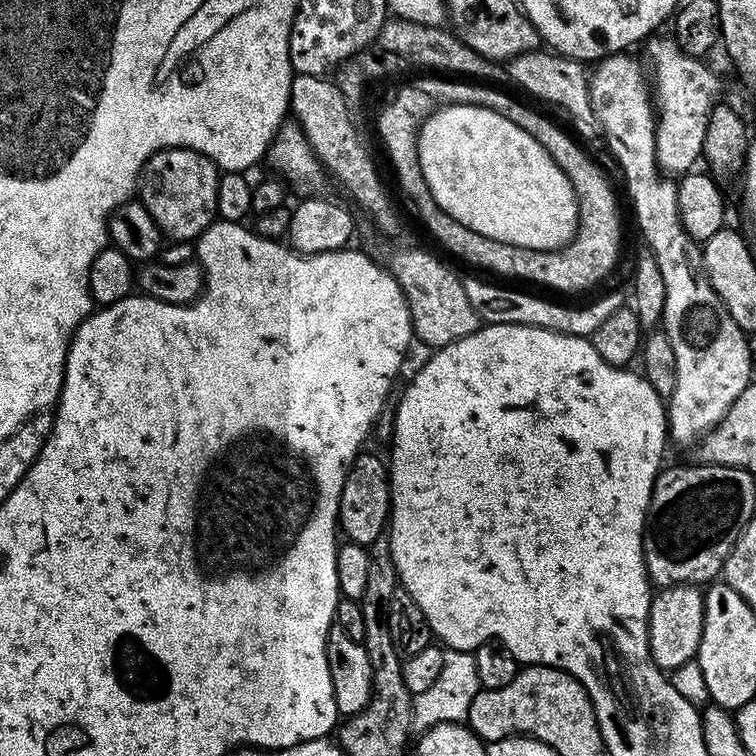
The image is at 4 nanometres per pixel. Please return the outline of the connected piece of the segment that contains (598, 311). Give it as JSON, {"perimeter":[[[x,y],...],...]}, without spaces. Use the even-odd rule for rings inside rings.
{"perimeter":[[[464,280],[466,298],[470,298],[470,306],[479,314],[485,325],[509,324],[519,328],[541,328],[542,330],[554,330],[567,336],[595,337],[600,329],[612,315],[618,314],[618,310],[625,307],[626,300],[620,292],[612,292],[601,300],[593,302],[589,308],[571,308],[568,304],[559,304],[556,300],[547,300],[544,296],[531,296],[528,292],[519,292],[519,287],[505,286],[500,282],[487,284],[484,280]]]}

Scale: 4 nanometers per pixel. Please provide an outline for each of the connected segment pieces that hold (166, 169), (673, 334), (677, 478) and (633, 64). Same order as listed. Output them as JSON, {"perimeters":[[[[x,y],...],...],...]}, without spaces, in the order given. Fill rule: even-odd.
{"perimeters":[[[[169,148],[168,151],[153,156],[142,173],[142,203],[150,210],[154,222],[165,237],[173,236],[176,240],[196,242],[203,232],[209,231],[212,225],[217,223],[221,177],[216,165],[207,156],[190,152],[186,148]]],[[[708,279],[702,285],[675,282],[673,292],[667,293],[664,299],[663,324],[663,335],[667,336],[674,346],[676,359],[676,389],[666,404],[670,436],[675,443],[677,440],[680,444],[695,445],[724,421],[734,402],[748,389],[749,384],[753,383],[752,348],[748,345],[749,337],[740,329],[738,322],[734,322]]],[[[693,464],[693,468],[665,467],[652,491],[644,561],[648,564],[651,583],[660,590],[700,582],[696,580],[715,581],[723,573],[724,563],[732,552],[731,543],[720,543],[728,535],[731,537],[741,523],[740,511],[744,508],[744,488],[749,475],[741,468]]],[[[632,54],[609,56],[595,65],[596,73],[590,76],[592,89],[592,110],[599,127],[604,127],[608,144],[624,167],[623,175],[631,180],[648,180],[656,162],[656,122],[654,92],[650,87],[646,68],[632,57]]]]}

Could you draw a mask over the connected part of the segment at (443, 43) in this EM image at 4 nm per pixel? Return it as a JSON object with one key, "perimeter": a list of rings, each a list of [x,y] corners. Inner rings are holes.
{"perimeter":[[[392,18],[384,25],[378,44],[383,51],[398,54],[404,62],[417,60],[418,63],[432,68],[428,70],[435,70],[440,74],[455,74],[457,77],[471,78],[476,82],[500,82],[496,80],[505,79],[506,76],[505,69],[497,61],[488,60],[478,54],[464,43],[455,31],[444,26],[431,28],[418,22]]]}

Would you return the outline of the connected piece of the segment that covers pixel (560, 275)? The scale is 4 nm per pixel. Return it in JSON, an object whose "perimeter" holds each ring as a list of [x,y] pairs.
{"perimeter":[[[584,156],[580,172],[571,171],[569,176],[579,200],[579,230],[567,248],[558,252],[534,251],[536,260],[540,260],[540,276],[527,276],[524,282],[564,294],[578,294],[598,285],[613,272],[622,254],[624,228],[618,198],[596,163]]]}

